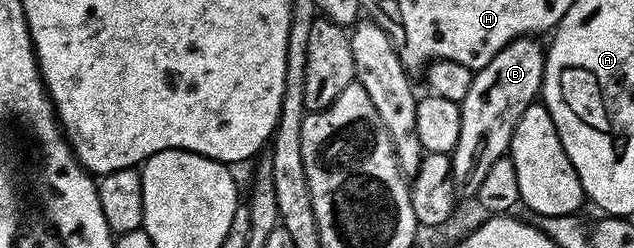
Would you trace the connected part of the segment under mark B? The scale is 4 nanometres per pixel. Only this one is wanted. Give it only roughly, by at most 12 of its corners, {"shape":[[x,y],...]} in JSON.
{"shape":[[518,37],[460,103],[454,192],[477,198],[542,92],[546,49]]}

